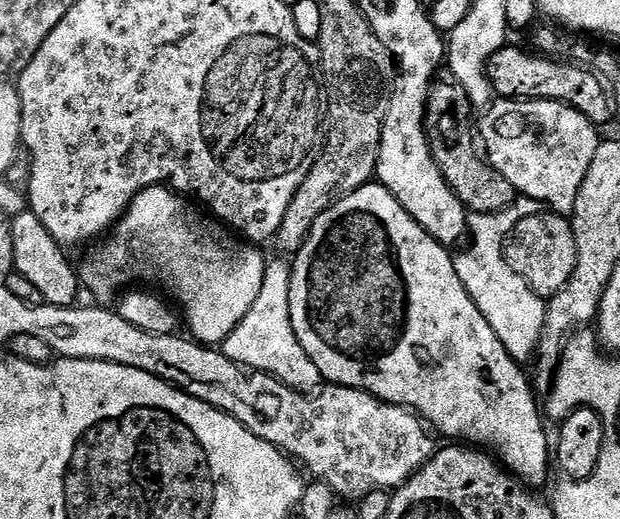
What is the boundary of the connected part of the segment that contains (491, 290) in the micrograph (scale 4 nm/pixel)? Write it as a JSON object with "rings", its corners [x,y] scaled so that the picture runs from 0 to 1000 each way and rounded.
{"rings":[[[839,382],[808,408],[769,408],[756,414],[755,447],[758,462],[761,455],[761,472],[744,493],[734,495],[735,526],[739,536],[745,536],[745,551],[752,551],[758,574],[771,590],[771,597],[777,597],[777,613],[790,620],[810,667],[816,667],[819,680],[835,697],[856,696],[863,688],[884,595],[879,572],[861,566],[852,545],[835,528],[829,528],[829,520],[823,520],[813,495],[813,472],[839,422],[844,416],[860,416],[873,401],[868,385]]]}

